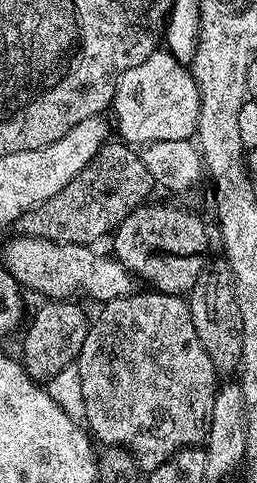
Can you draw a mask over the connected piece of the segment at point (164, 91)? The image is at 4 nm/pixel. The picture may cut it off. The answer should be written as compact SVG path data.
M158 48L151 56L147 56L147 60L143 60L143 64L131 68L117 81L111 115L117 121L120 141L134 148L145 148L155 141L192 139L197 133L200 107L201 97L192 69L182 64L177 55L170 54L168 49Z

